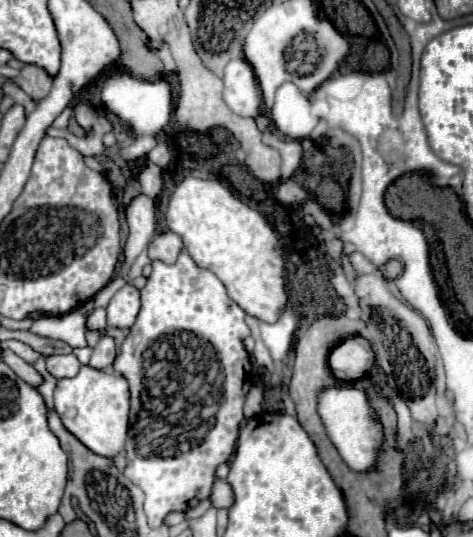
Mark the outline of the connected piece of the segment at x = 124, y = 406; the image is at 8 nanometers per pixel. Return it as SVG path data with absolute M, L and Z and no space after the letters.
M81 365L75 377L57 381L53 401L67 431L71 431L93 453L113 457L123 449L129 417L129 385L123 375Z

